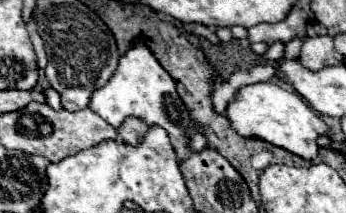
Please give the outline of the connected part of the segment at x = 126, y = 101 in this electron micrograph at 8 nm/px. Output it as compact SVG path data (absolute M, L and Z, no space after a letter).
M142 37L132 41L132 47L118 59L118 67L114 75L108 79L108 83L94 91L90 99L90 109L100 115L106 123L112 127L120 127L122 121L128 115L144 119L148 125L160 125L168 131L170 141L178 153L178 159L184 161L188 155L188 137L194 129L190 115L182 103L182 99L176 93L176 83L170 77L170 73L158 63L158 59L152 55L150 47Z

